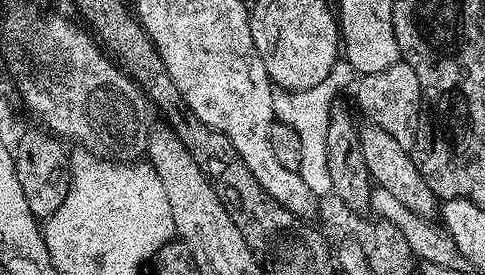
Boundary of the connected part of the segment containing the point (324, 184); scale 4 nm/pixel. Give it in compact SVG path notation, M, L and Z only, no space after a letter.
M342 58L332 68L324 83L312 86L310 89L280 92L273 100L275 119L284 125L290 125L300 135L304 153L301 159L301 168L298 171L314 196L321 197L332 192L330 173L326 158L326 133L330 122L330 108L333 100L342 92L341 88L355 87L360 79L360 73L352 66L350 60Z

